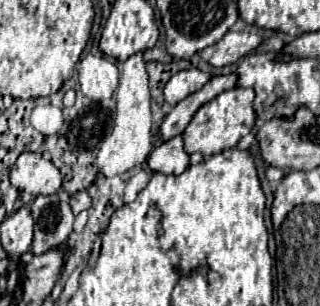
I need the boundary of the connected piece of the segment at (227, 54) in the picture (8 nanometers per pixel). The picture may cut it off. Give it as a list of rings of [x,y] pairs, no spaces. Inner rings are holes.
[[[228,32],[222,40],[204,48],[200,56],[212,66],[222,68],[228,64],[236,64],[240,58],[254,52],[264,40],[266,38],[262,32]]]

